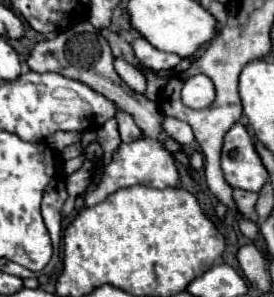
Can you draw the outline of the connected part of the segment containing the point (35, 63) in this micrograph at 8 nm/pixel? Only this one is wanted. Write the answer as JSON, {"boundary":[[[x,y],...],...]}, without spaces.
{"boundary":[[[88,20],[78,22],[78,24],[70,26],[68,30],[62,30],[62,32],[60,32],[56,38],[52,38],[52,40],[44,40],[44,42],[36,44],[36,48],[32,50],[32,54],[30,54],[30,58],[28,58],[28,66],[30,66],[30,70],[34,70],[34,72],[58,72],[58,74],[62,74],[62,76],[66,76],[66,78],[80,80],[80,82],[88,84],[92,90],[96,90],[96,92],[100,92],[102,96],[110,98],[110,102],[114,102],[114,104],[118,106],[118,110],[124,110],[124,112],[128,112],[128,114],[134,118],[134,122],[136,122],[138,128],[142,130],[142,136],[144,136],[144,138],[158,140],[158,142],[164,146],[164,150],[168,150],[168,152],[174,156],[174,160],[178,160],[180,164],[184,164],[186,168],[190,168],[190,158],[188,158],[188,154],[182,150],[182,146],[180,146],[178,142],[174,142],[174,140],[162,130],[162,118],[164,118],[164,114],[162,114],[162,110],[158,110],[158,104],[152,102],[152,100],[148,100],[148,98],[142,96],[142,94],[132,92],[132,90],[120,80],[120,76],[116,74],[112,62],[114,62],[114,56],[112,56],[112,52],[110,52],[110,46],[108,46],[106,38],[102,38],[100,32],[98,32]]]}

